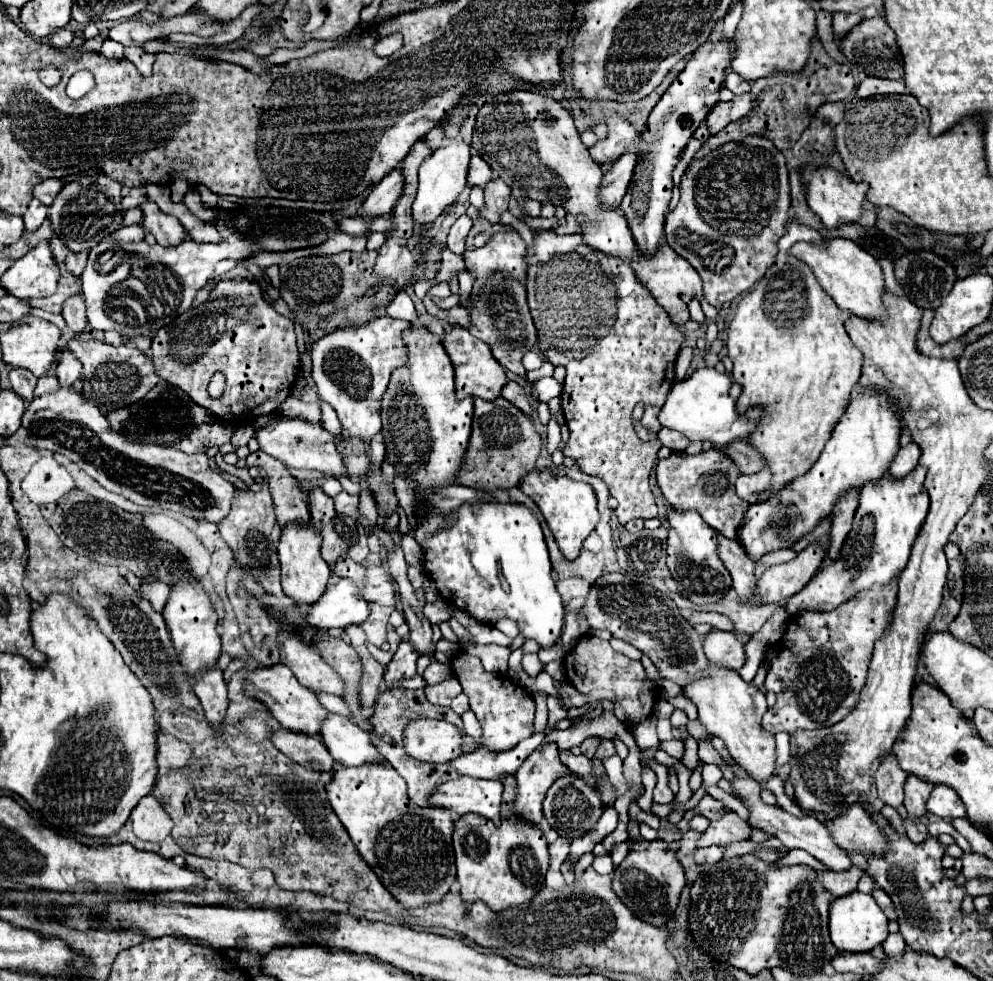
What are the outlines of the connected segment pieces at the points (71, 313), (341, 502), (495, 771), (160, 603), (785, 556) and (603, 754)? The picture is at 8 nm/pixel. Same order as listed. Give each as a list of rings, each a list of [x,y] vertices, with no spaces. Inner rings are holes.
[[[76,294],[72,296],[72,300],[68,298],[66,300],[66,306],[64,306],[64,312],[62,312],[68,328],[74,332],[74,334],[82,334],[88,326],[86,322],[86,308],[84,308],[84,300]]]
[[[340,492],[338,496],[334,496],[334,504],[336,504],[336,512],[358,520],[358,496],[356,494],[352,496],[348,492]]]
[[[544,732],[532,734],[530,738],[522,740],[510,750],[504,752],[492,752],[486,748],[478,748],[472,754],[462,754],[450,764],[458,768],[460,774],[468,774],[474,778],[496,778],[502,774],[514,774],[522,760],[526,760],[534,748],[540,746],[540,740],[544,738]]]
[[[146,576],[144,582],[142,582],[140,594],[142,594],[144,598],[148,598],[158,612],[162,612],[162,610],[164,610],[164,604],[166,604],[168,588],[170,588],[170,586],[164,584],[162,580],[158,580],[158,578],[154,578],[154,576]],[[148,594],[150,594],[150,596],[148,596]]]
[[[778,550],[778,552],[772,552],[772,554],[766,554],[762,556],[758,562],[760,564],[766,564],[766,566],[772,566],[772,564],[782,564],[782,562],[788,562],[796,556],[796,552],[792,550]]]
[[[602,740],[600,746],[598,746],[598,750],[596,750],[596,754],[594,754],[594,758],[602,760],[602,758],[608,758],[608,756],[614,756],[614,754],[616,754],[616,746],[614,746],[614,742],[610,742],[610,740]]]

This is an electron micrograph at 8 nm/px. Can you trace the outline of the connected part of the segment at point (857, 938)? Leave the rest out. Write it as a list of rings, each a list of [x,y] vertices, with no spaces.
[[[846,894],[840,898],[834,898],[830,904],[830,938],[832,944],[838,950],[846,952],[870,952],[876,946],[880,946],[888,936],[888,918],[880,910],[880,906],[874,902],[872,894]]]

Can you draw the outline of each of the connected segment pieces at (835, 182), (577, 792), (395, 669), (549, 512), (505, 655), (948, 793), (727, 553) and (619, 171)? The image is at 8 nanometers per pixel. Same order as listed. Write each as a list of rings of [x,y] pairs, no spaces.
[[[802,166],[804,178],[808,178],[808,206],[822,218],[826,228],[836,228],[846,222],[856,222],[862,212],[862,202],[868,192],[868,184],[854,182],[850,176],[832,170],[830,166]]]
[[[566,776],[566,778],[556,780],[544,800],[544,816],[548,818],[548,824],[552,828],[556,828],[560,832],[560,836],[570,838],[570,840],[588,832],[598,822],[602,812],[604,812],[604,804],[602,804],[598,792],[594,788],[590,788],[582,778]]]
[[[402,640],[392,662],[388,664],[386,668],[386,674],[384,674],[384,680],[386,680],[386,686],[388,688],[394,688],[394,686],[400,686],[400,680],[402,678],[410,678],[416,674],[416,660],[418,660],[420,654],[416,654],[412,650],[412,646],[408,646],[408,640]]]
[[[534,470],[530,472],[520,488],[524,490],[526,496],[530,496],[538,508],[542,510],[558,546],[560,546],[560,552],[564,554],[564,558],[568,560],[574,560],[580,550],[582,550],[582,542],[588,538],[588,534],[596,528],[598,520],[600,520],[600,514],[598,514],[598,508],[596,508],[596,494],[592,490],[590,484],[584,484],[584,482],[574,482],[566,476],[554,476],[550,472],[540,472],[540,470]]]
[[[478,644],[478,646],[464,648],[464,652],[470,652],[470,655],[478,656],[487,672],[492,674],[507,673],[508,659],[511,654],[508,647],[497,644]]]
[[[944,784],[934,786],[934,790],[926,802],[926,810],[934,816],[948,818],[948,820],[966,816],[966,810],[964,810],[960,796],[950,786],[944,786]]]
[[[718,534],[718,540],[720,540],[718,552],[720,552],[724,566],[728,568],[730,576],[732,576],[732,588],[736,590],[738,600],[742,604],[748,604],[748,598],[752,596],[752,586],[756,584],[756,578],[754,578],[756,562],[748,558],[748,554],[740,542],[728,540],[722,534]]]
[[[622,154],[606,172],[604,182],[600,182],[600,200],[604,206],[620,208],[620,202],[630,184],[636,166],[636,154]]]

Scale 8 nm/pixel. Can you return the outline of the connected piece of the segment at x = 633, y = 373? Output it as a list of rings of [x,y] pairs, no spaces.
[[[546,230],[546,232],[540,232],[540,234],[534,234],[534,246],[526,250],[526,262],[528,262],[528,280],[526,280],[526,288],[528,288],[528,306],[530,306],[530,312],[532,312],[532,318],[534,318],[534,324],[538,328],[538,346],[542,350],[542,356],[544,360],[548,360],[552,366],[562,366],[566,368],[566,382],[564,382],[564,388],[562,388],[562,410],[564,410],[564,416],[566,416],[566,426],[570,428],[570,438],[568,438],[568,444],[564,448],[564,456],[572,458],[580,470],[584,474],[590,474],[590,476],[598,476],[602,478],[608,488],[610,488],[610,496],[614,496],[618,500],[618,508],[620,510],[626,510],[626,512],[618,512],[618,518],[620,518],[620,524],[624,526],[626,522],[632,520],[632,516],[636,514],[632,508],[642,508],[640,518],[646,518],[646,508],[658,508],[656,502],[654,502],[654,496],[652,496],[652,490],[650,490],[650,484],[648,484],[648,476],[650,476],[650,470],[654,468],[656,460],[658,460],[658,450],[660,450],[660,440],[654,438],[654,440],[642,440],[636,436],[632,424],[632,410],[638,402],[651,402],[657,403],[657,413],[666,401],[666,396],[670,392],[670,388],[674,386],[674,364],[676,364],[676,356],[680,352],[680,346],[684,342],[684,334],[678,326],[672,324],[672,320],[668,318],[668,314],[664,312],[664,308],[658,306],[658,302],[652,298],[652,294],[638,282],[636,274],[632,272],[632,268],[622,260],[622,258],[608,258],[608,254],[600,254],[598,250],[592,250],[590,246],[584,246],[584,238],[580,238],[580,234],[574,234],[574,236],[562,236],[554,230]]]

